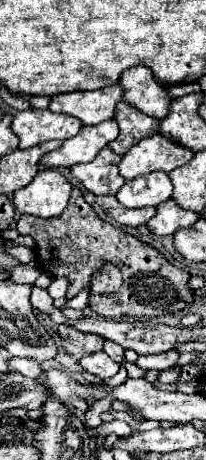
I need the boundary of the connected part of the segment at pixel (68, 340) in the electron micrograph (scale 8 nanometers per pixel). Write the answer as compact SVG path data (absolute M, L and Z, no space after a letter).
M60 325L57 334L59 334L59 338L63 340L63 350L65 350L71 358L75 358L75 360L79 360L79 358L83 358L85 354L91 354L91 352L103 348L103 338L101 338L101 336L85 334L70 326Z

